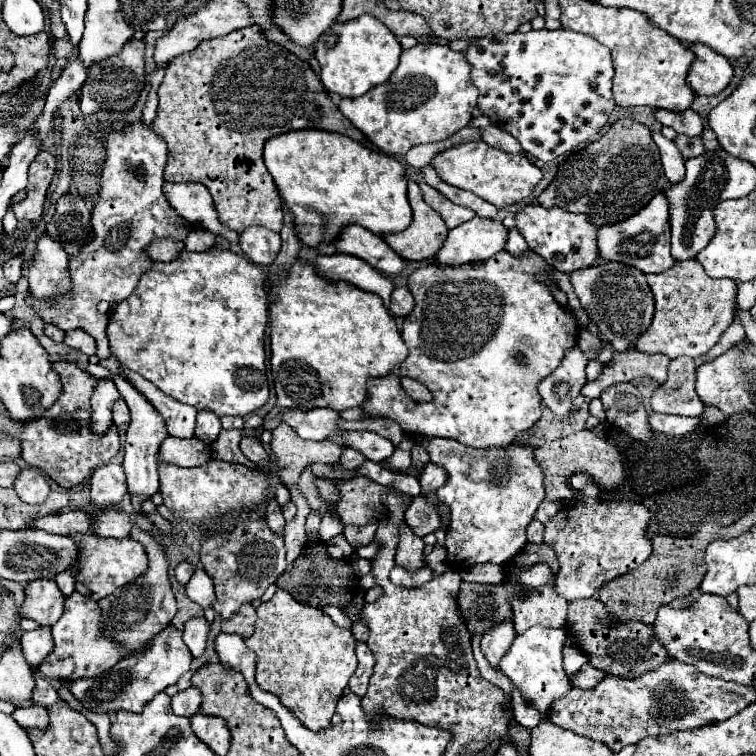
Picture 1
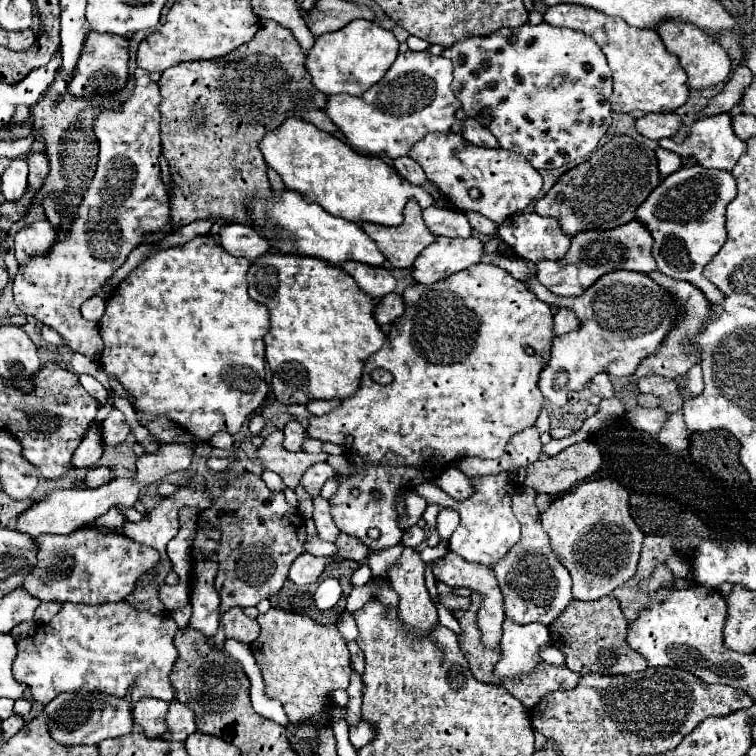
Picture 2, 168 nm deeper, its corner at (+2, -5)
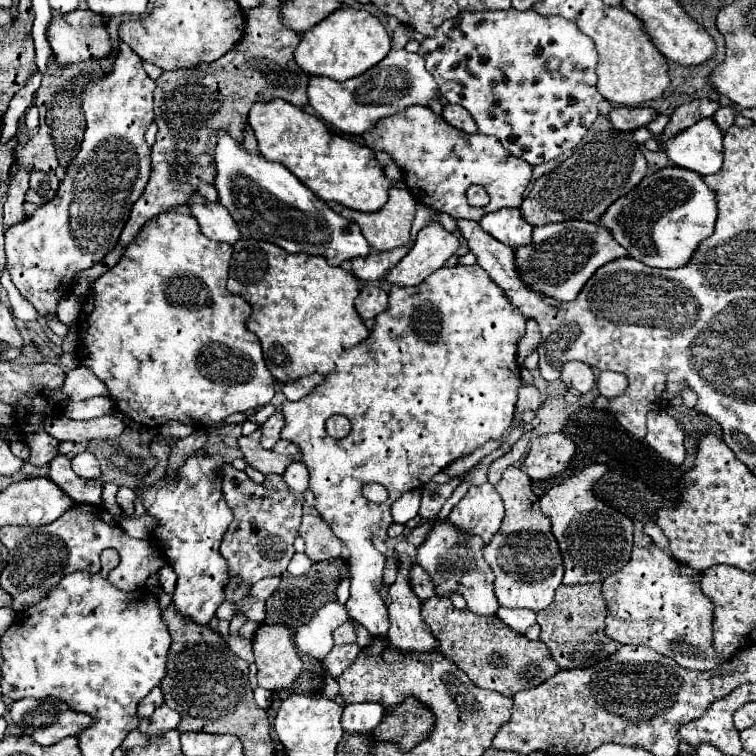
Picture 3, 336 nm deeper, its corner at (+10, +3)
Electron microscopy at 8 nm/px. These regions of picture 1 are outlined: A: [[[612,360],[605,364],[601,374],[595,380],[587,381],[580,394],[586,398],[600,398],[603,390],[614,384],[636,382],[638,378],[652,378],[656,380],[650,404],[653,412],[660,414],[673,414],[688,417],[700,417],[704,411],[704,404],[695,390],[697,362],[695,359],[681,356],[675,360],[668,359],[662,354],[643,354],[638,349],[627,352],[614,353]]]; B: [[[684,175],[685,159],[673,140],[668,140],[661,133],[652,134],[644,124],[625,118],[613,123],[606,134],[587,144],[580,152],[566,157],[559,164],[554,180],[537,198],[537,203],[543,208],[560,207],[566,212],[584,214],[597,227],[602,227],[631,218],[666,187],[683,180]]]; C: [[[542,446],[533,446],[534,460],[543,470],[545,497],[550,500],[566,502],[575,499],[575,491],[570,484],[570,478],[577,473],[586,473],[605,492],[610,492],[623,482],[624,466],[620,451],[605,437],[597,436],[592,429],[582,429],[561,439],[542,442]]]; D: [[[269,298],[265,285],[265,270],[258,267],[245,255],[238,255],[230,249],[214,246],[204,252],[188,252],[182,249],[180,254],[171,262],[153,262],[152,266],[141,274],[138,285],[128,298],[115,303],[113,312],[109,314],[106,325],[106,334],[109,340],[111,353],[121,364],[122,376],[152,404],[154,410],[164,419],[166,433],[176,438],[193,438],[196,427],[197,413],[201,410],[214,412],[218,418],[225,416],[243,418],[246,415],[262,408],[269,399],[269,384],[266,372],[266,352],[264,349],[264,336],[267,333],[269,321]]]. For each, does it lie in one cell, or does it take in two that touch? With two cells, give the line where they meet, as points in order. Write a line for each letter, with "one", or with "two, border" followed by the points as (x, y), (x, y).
A: two, border (671, 361), (667, 366), (667, 377), (662, 383), (656, 385)
B: two, border (652, 134), (653, 142), (659, 152), (664, 175), (671, 183)
C: one
D: two, border (121, 367), (129, 368), (139, 373), (167, 396), (179, 402), (189, 404), (197, 412)

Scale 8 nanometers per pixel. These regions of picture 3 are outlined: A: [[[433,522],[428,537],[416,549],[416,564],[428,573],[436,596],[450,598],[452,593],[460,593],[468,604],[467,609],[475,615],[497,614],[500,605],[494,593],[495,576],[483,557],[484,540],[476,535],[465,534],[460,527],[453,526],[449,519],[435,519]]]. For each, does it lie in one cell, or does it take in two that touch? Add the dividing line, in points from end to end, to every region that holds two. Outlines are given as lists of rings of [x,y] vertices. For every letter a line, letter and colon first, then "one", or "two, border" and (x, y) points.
A: one

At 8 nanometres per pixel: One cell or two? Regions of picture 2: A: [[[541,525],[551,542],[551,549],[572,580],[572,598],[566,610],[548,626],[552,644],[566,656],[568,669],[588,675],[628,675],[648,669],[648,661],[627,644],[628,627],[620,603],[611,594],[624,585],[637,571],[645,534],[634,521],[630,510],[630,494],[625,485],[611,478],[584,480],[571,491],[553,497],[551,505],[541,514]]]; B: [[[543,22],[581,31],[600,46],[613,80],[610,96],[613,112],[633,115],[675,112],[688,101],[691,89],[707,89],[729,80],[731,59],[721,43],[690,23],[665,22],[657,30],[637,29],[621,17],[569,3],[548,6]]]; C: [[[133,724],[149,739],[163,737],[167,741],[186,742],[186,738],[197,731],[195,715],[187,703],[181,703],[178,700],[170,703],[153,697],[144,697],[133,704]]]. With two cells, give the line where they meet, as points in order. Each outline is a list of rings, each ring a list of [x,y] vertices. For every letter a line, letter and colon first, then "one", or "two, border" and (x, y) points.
A: two, border (610, 594), (593, 600), (573, 599)
B: two, border (657, 30), (661, 41), (678, 60), (679, 65), (685, 72), (689, 90)
C: two, border (170, 703), (165, 712), (165, 723), (168, 727), (168, 732), (162, 736)

